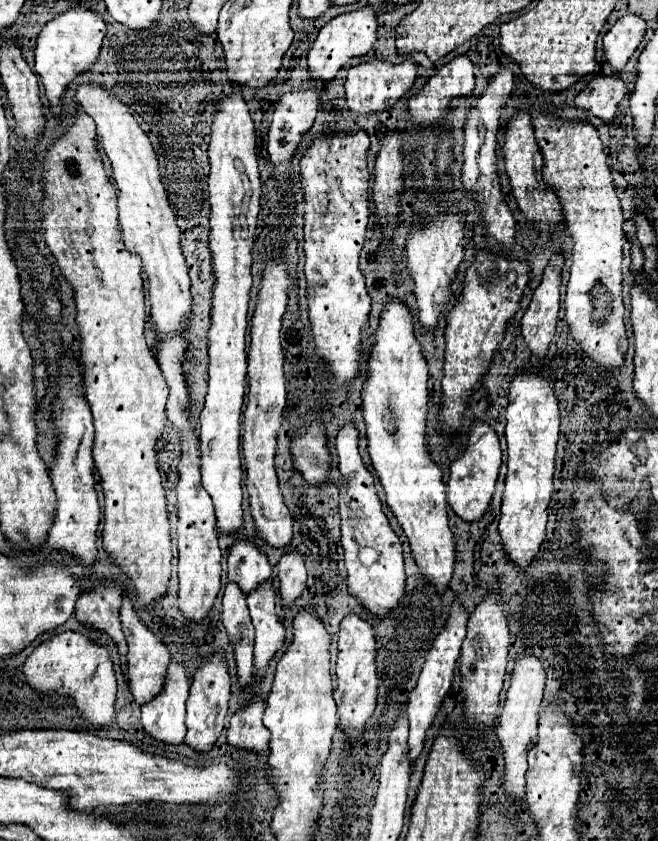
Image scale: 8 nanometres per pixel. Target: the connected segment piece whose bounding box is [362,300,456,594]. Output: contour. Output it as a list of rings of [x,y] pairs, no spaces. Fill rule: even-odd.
[[[388,300],[380,314],[374,344],[368,352],[368,378],[362,388],[368,454],[386,492],[386,502],[404,530],[420,574],[444,594],[456,562],[454,534],[448,528],[446,486],[440,468],[432,462],[426,444],[428,366],[414,336],[410,308],[402,300]]]

